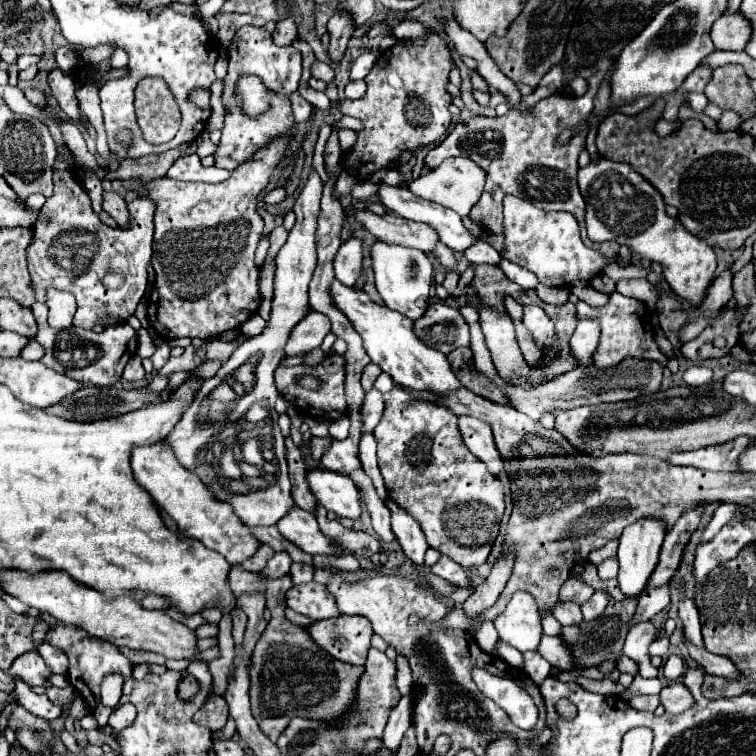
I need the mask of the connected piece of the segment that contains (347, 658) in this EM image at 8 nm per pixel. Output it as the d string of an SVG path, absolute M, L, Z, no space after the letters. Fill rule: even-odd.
M341 615L329 621L317 621L307 627L307 631L313 641L335 659L351 665L365 665L373 637L373 629L365 617Z

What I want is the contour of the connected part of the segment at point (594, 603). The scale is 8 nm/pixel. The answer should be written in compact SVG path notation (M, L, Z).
M595 591L595 595L593 595L587 603L581 605L583 619L585 619L585 621L591 621L591 619L599 617L599 615L605 611L607 603L609 603L609 595L607 595L605 591Z

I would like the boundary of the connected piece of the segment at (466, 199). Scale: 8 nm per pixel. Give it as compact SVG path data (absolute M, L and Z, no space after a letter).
M453 157L453 159L445 159L437 169L421 175L419 179L415 179L409 189L421 197L421 199L429 199L433 203L439 203L443 207L449 207L453 209L455 213L459 213L461 217L469 215L471 207L479 201L481 193L483 193L483 187L485 187L485 171L469 161L467 157Z

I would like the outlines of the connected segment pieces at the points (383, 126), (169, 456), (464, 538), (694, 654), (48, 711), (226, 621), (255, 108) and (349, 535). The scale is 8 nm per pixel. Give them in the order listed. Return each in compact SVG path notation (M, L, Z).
M429 33L427 39L399 41L397 47L383 51L365 77L367 93L363 99L339 101L343 115L357 117L363 129L357 133L357 141L345 153L343 167L359 183L365 183L373 173L381 169L397 169L403 151L415 151L417 147L439 143L451 127L449 103L451 95L445 85L449 83L451 51L447 43Z
M165 443L137 447L133 449L131 455L131 467L137 483L149 491L149 495L167 511L171 519L175 519L175 523L185 535L221 553L231 565L241 565L243 561L257 553L261 541L251 535L249 527L241 523L241 519L235 515L229 503L215 497L215 493L207 489L205 483L195 473L185 469L177 461L171 447L167 447Z
M393 387L385 395L385 411L373 433L377 439L379 469L385 479L389 499L397 501L409 515L419 521L429 547L449 555L465 569L483 565L499 533L499 523L505 511L505 495L501 481L493 477L485 469L485 463L479 461L463 443L461 431L457 427L457 415L443 405Z
M683 637L683 643L687 645L689 657L695 659L705 671L709 671L709 673L713 673L713 675L717 675L717 677L733 677L733 673L737 673L737 671L733 669L733 663L731 663L729 659L725 659L725 657L715 657L713 653L709 653L709 651L705 651L705 649L701 649L701 647L695 647L695 645L691 645L691 643L687 643L685 637Z
M15 679L15 685L17 689L13 691L17 697L19 697L19 703L29 711L33 713L35 717L41 717L41 719L47 719L47 721L53 721L57 717L61 717L61 707L53 705L45 695L37 695L31 691L29 685L23 685L23 681L17 681Z
M225 613L223 619L219 621L219 657L213 659L209 663L209 671L213 677L213 685L211 685L211 693L215 695L223 695L227 689L227 679L229 673L233 669L233 637L231 637L231 615Z
M253 75L241 77L237 83L237 95L243 101L243 111L251 117L257 117L257 113L269 109L269 97L273 97L273 93L269 93Z
M317 505L315 517L317 517L321 531L329 533L329 537L333 537L333 541L337 541L337 545L341 545L341 549L347 549L349 553L359 553L363 557L371 557L373 553L381 551L381 543L373 535L369 535L365 531L347 529L339 521L329 521L323 505Z

